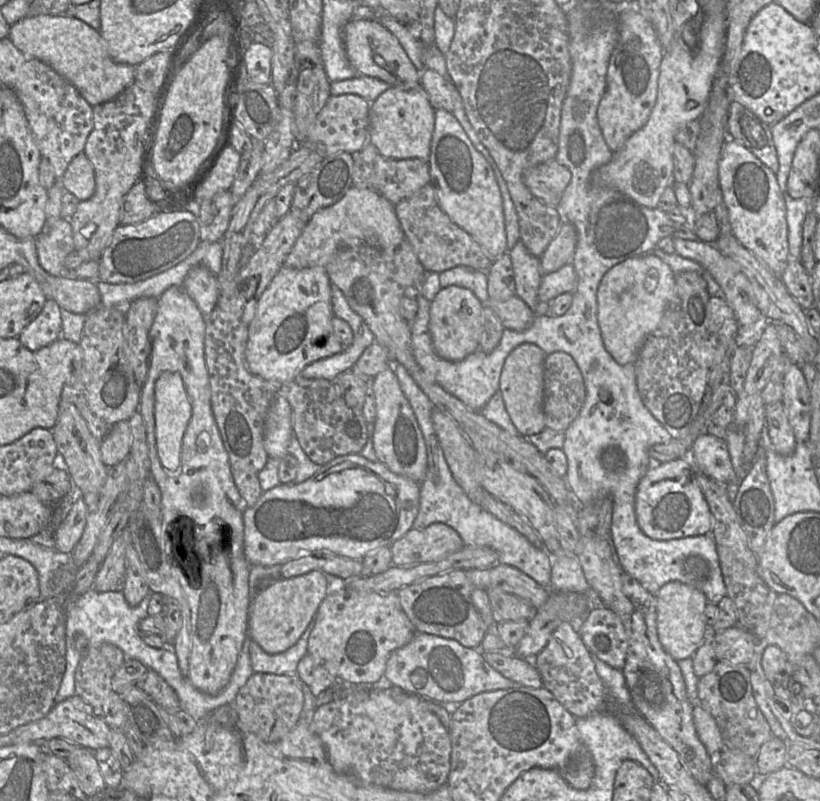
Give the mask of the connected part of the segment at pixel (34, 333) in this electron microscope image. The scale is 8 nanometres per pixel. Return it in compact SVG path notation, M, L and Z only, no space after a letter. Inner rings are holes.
M47 299L40 314L17 337L30 351L46 347L62 335L61 308L53 299Z

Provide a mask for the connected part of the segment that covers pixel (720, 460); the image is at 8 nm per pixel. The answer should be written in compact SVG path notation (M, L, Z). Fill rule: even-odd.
M708 432L700 435L690 450L690 461L708 477L723 483L738 483L726 441Z

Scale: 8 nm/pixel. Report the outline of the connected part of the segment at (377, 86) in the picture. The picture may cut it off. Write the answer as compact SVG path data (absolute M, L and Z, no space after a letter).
M358 75L351 79L330 82L330 95L355 94L370 103L377 99L391 85L372 76Z

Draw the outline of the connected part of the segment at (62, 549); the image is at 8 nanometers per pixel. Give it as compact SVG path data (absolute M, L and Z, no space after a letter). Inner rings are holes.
M81 495L65 513L61 524L52 529L53 548L61 554L70 554L80 540L90 510Z

